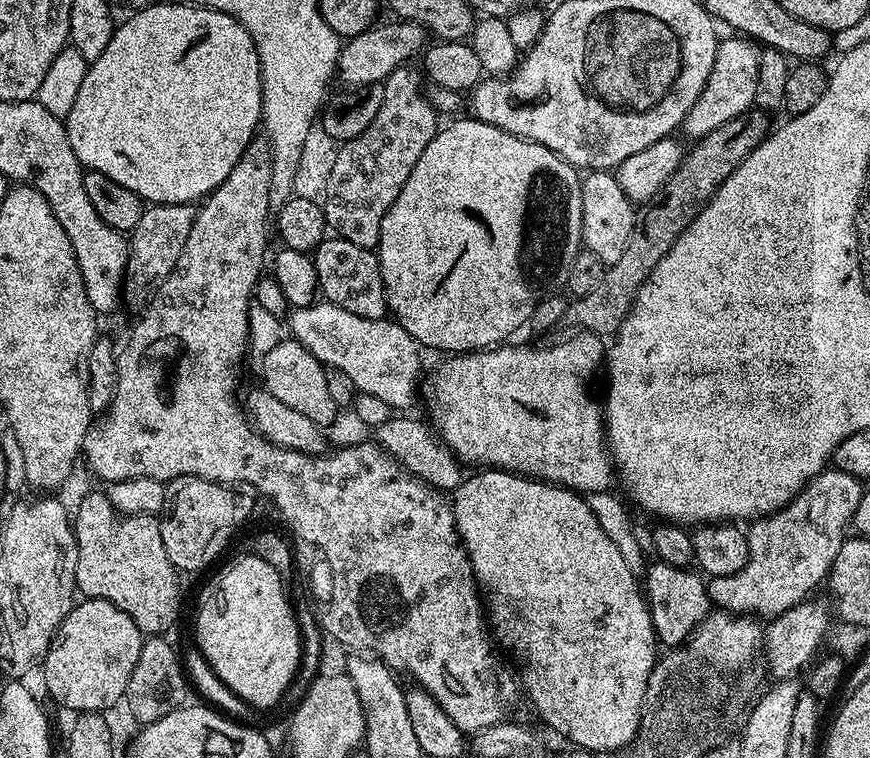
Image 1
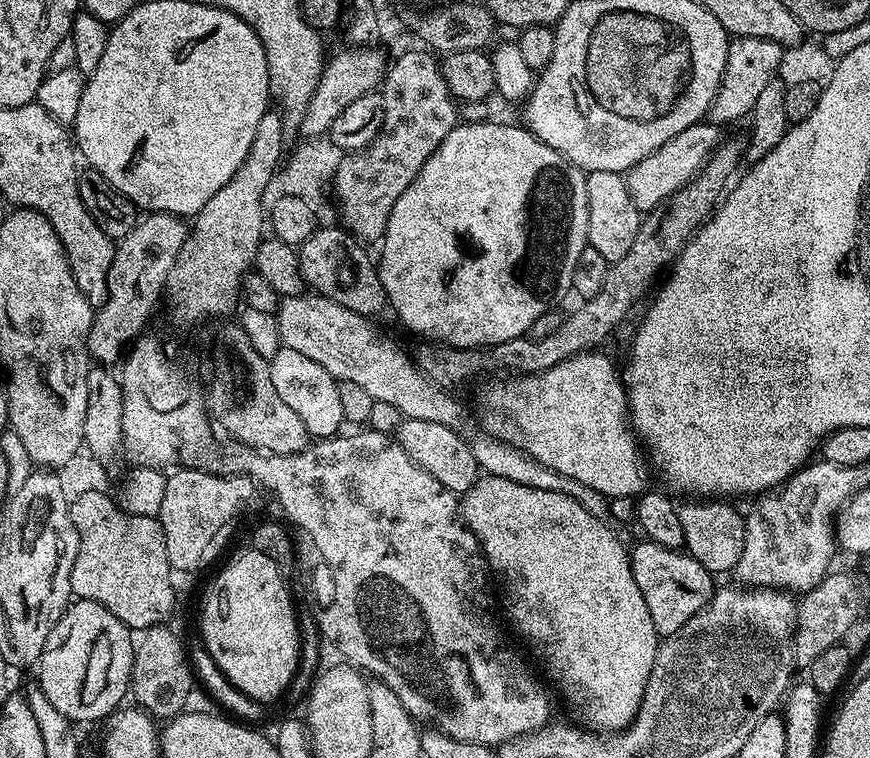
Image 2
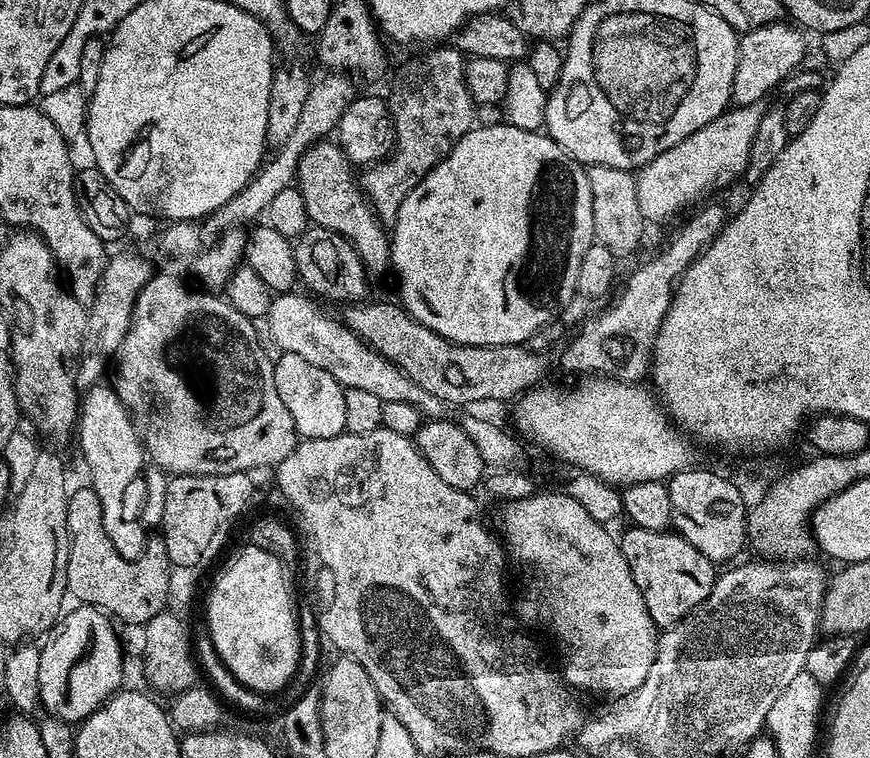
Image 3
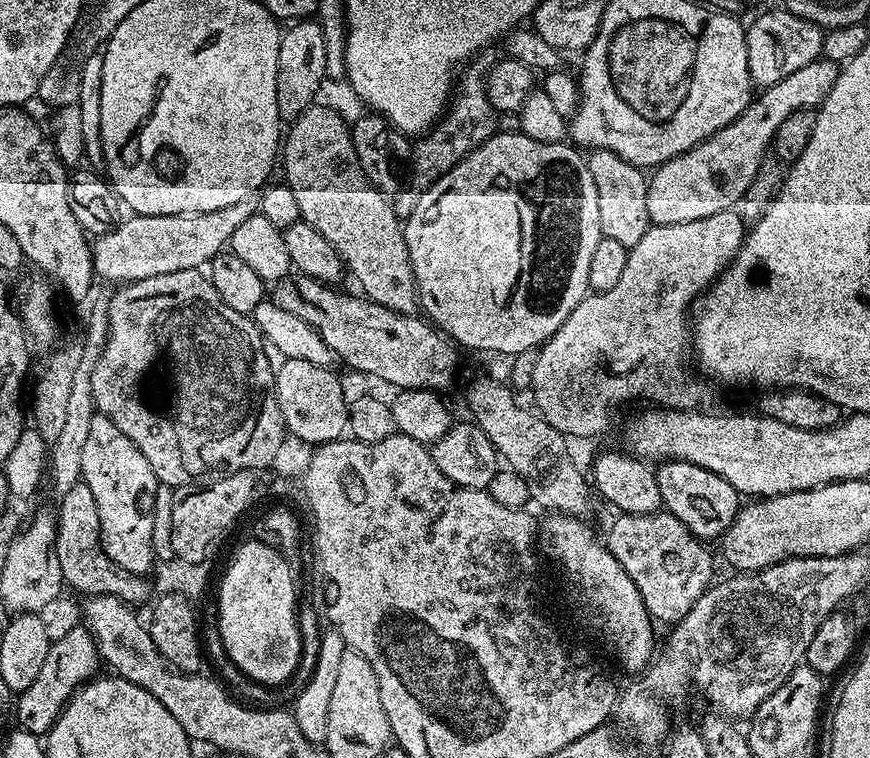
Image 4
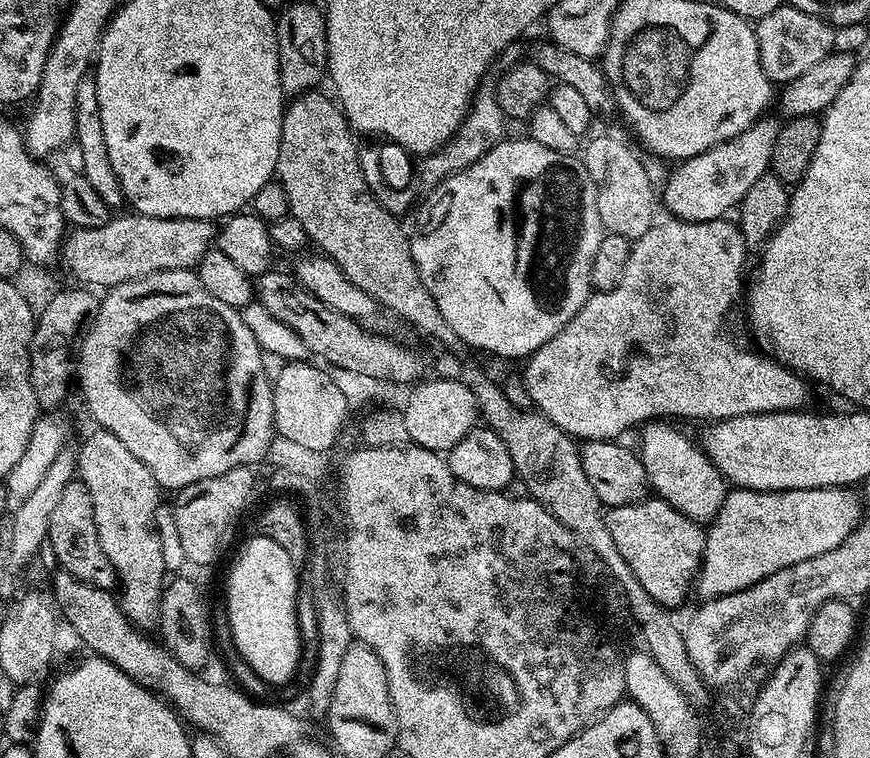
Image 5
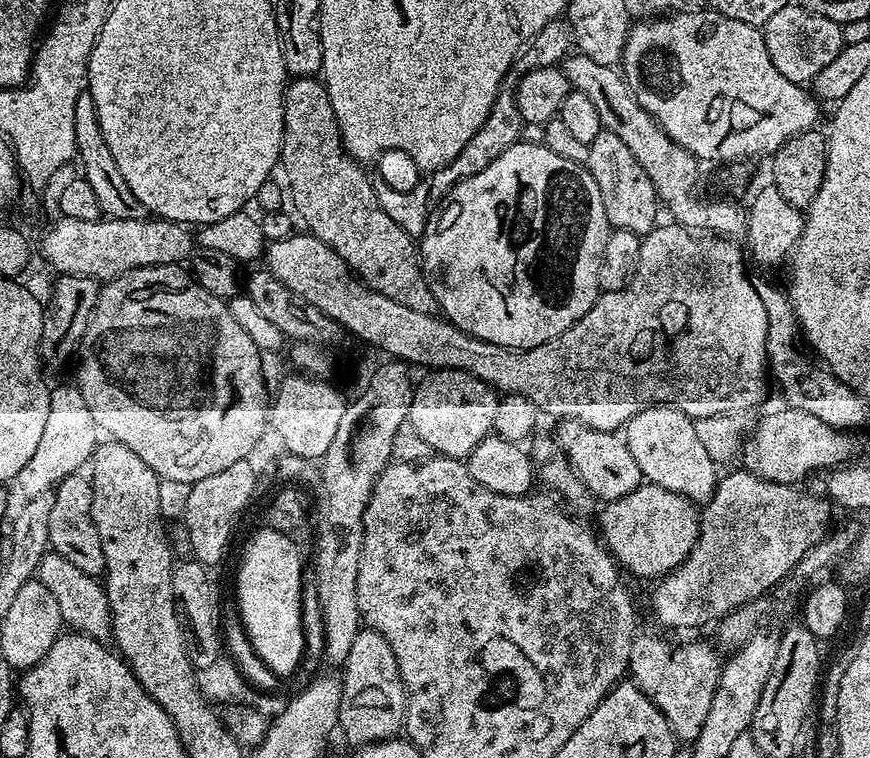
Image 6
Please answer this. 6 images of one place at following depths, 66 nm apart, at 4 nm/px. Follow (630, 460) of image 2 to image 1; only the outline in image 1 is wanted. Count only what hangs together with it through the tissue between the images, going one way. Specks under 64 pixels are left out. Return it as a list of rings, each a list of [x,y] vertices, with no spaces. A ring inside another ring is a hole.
[[[577,331],[576,336],[569,340],[560,340],[553,348],[531,348],[528,344],[512,344],[516,342],[505,342],[499,346],[486,348],[478,352],[462,352],[452,354],[440,369],[436,376],[428,380],[428,408],[432,411],[430,423],[436,429],[436,435],[443,440],[444,445],[455,454],[460,463],[465,466],[487,466],[488,468],[499,468],[505,472],[523,474],[529,478],[543,480],[547,483],[562,488],[570,488],[574,492],[587,494],[589,492],[606,492],[613,486],[614,465],[606,443],[606,421],[599,399],[595,400],[588,391],[592,388],[592,379],[596,371],[601,371],[606,360],[606,344],[595,332]]]

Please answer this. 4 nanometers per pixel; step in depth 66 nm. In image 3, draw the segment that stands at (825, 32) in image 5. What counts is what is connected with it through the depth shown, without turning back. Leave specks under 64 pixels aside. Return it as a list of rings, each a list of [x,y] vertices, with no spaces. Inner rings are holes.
[[[788,22],[767,24],[743,33],[739,37],[740,61],[734,74],[732,104],[759,104],[771,88],[778,87],[780,83],[781,87],[801,67],[800,59],[804,56],[803,35],[805,33],[799,27]]]

